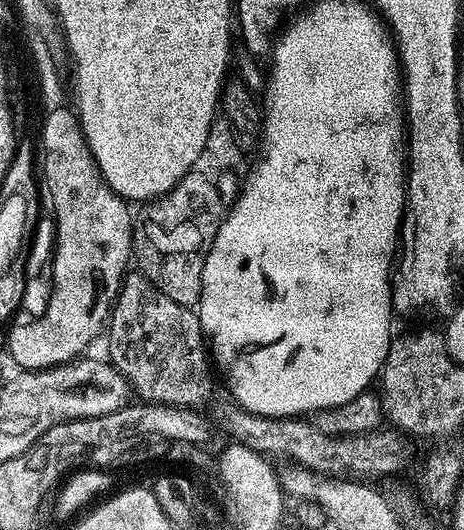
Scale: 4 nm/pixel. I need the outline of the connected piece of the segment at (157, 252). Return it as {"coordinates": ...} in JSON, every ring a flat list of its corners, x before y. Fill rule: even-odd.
{"coordinates":[[199,176,187,177,181,185,173,185,162,196,156,196,144,203,140,212,133,216,133,231,131,246,133,249,133,264,144,278,152,284,165,298,177,302,182,308,194,309,199,303,201,294,201,278,205,270,207,252,213,246,213,238,223,220,225,211,219,207,215,192,206,180]]}

